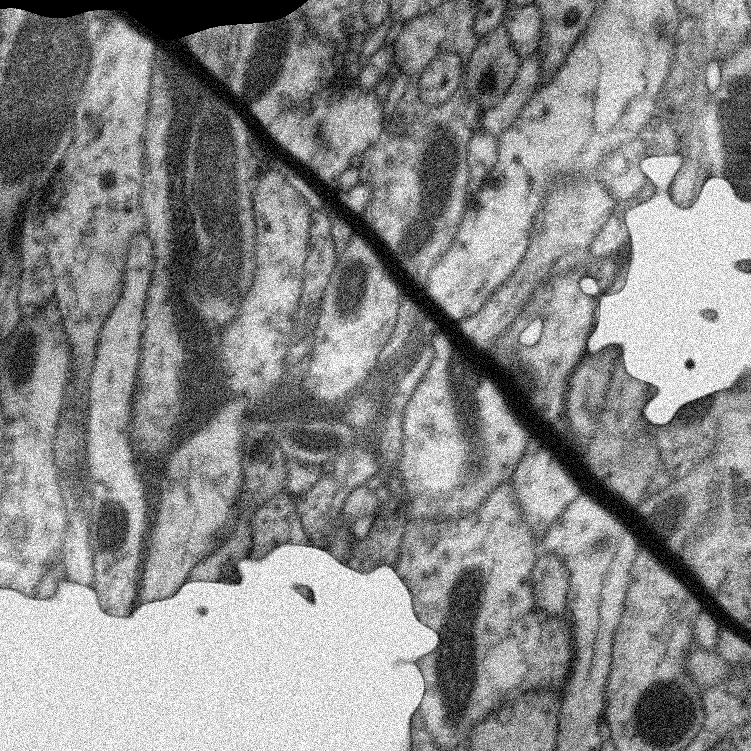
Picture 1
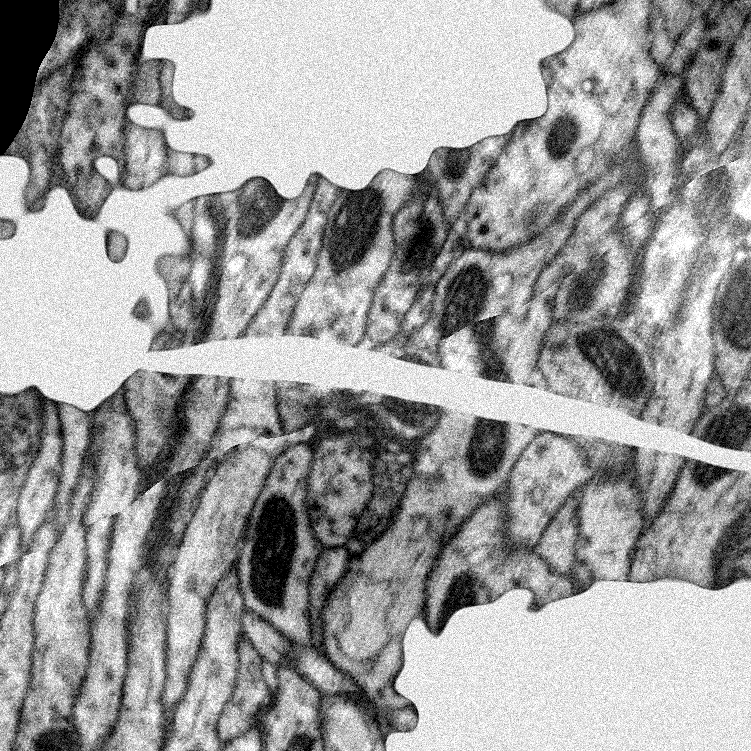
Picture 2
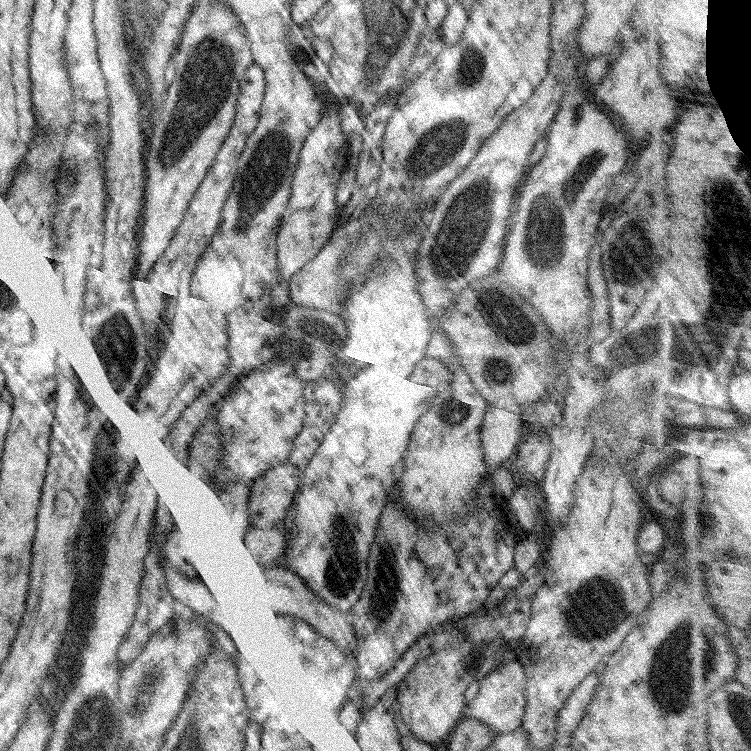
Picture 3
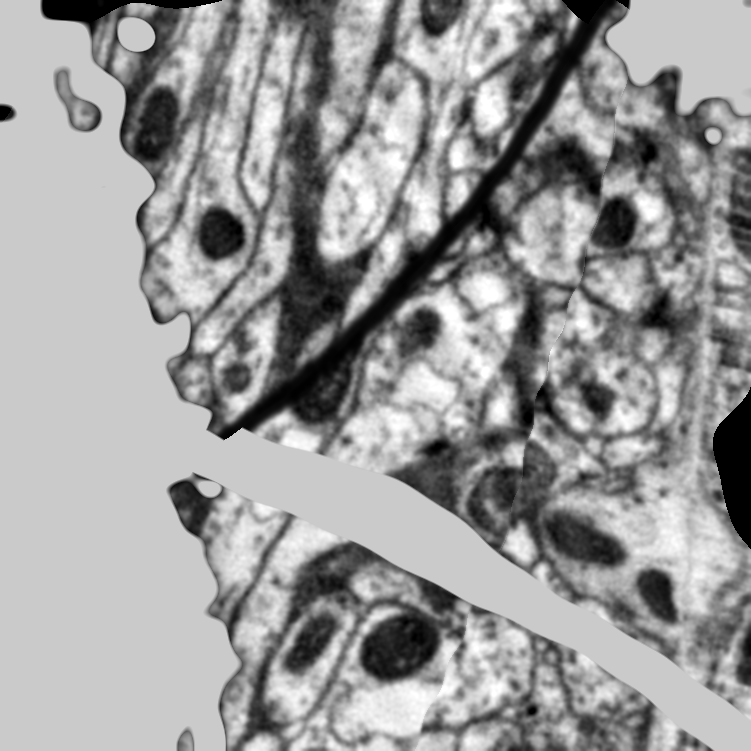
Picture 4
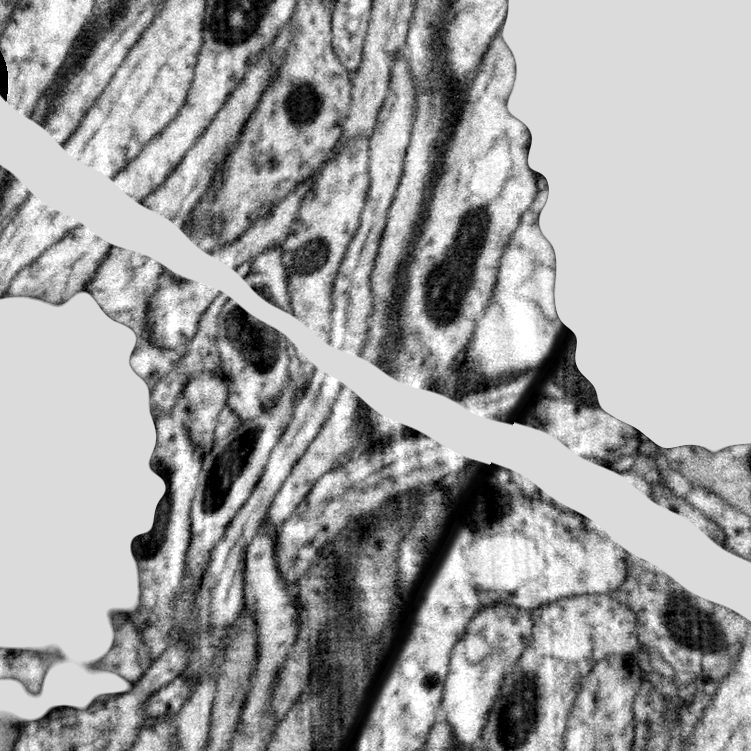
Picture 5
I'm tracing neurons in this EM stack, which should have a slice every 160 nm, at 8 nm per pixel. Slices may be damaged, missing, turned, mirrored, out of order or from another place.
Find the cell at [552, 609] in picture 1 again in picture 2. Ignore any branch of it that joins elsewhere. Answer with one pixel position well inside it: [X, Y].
[557, 545]

